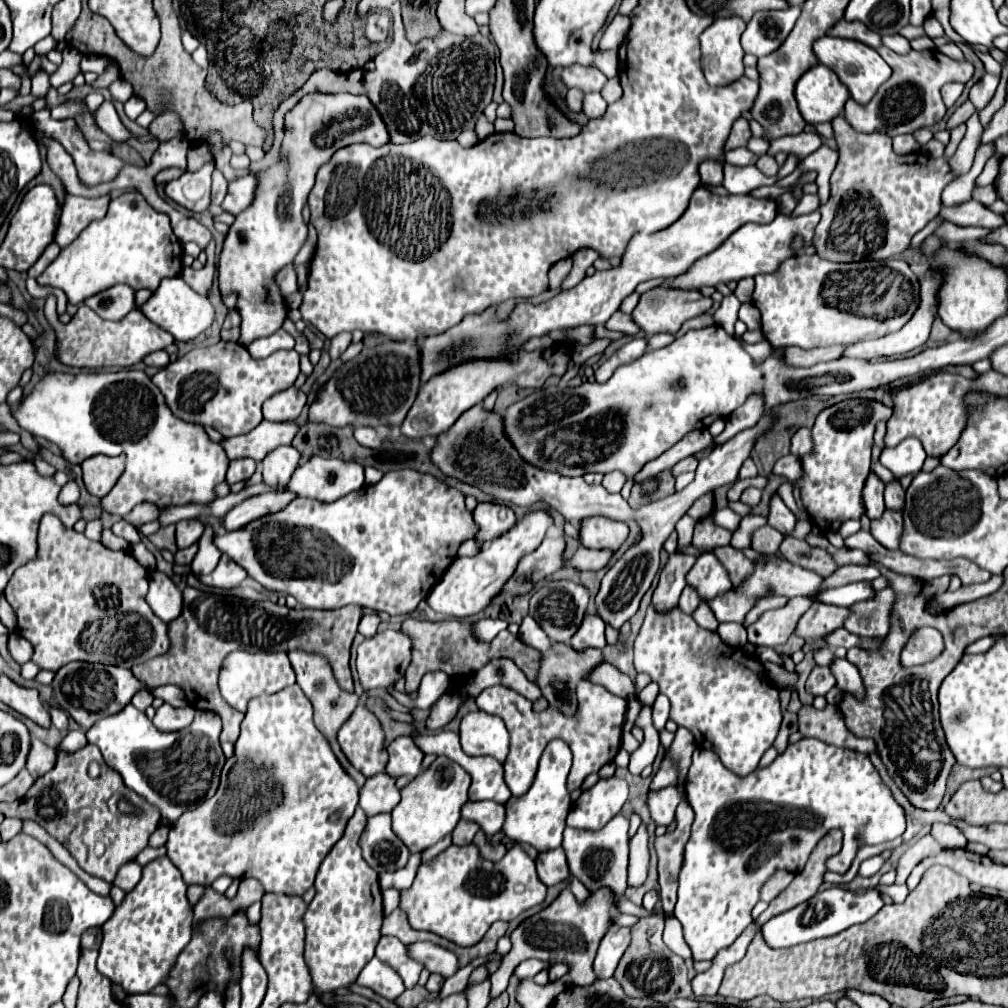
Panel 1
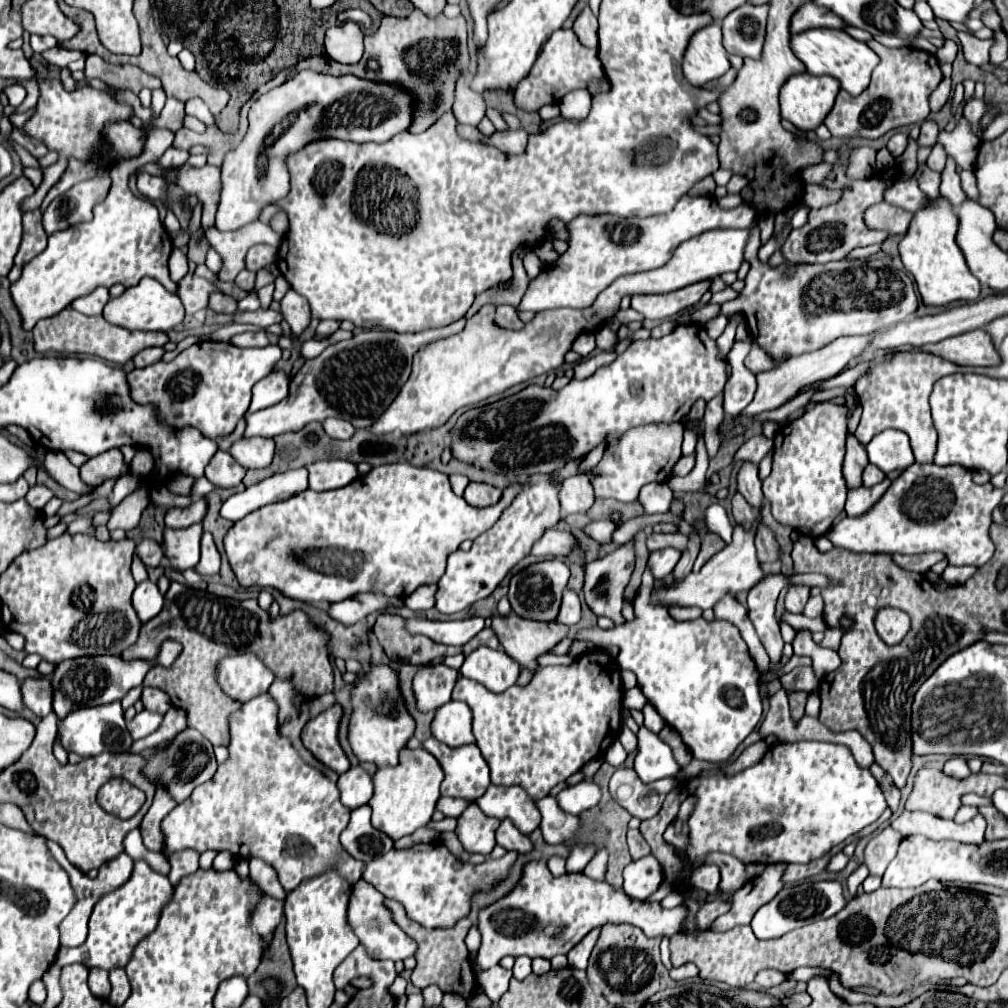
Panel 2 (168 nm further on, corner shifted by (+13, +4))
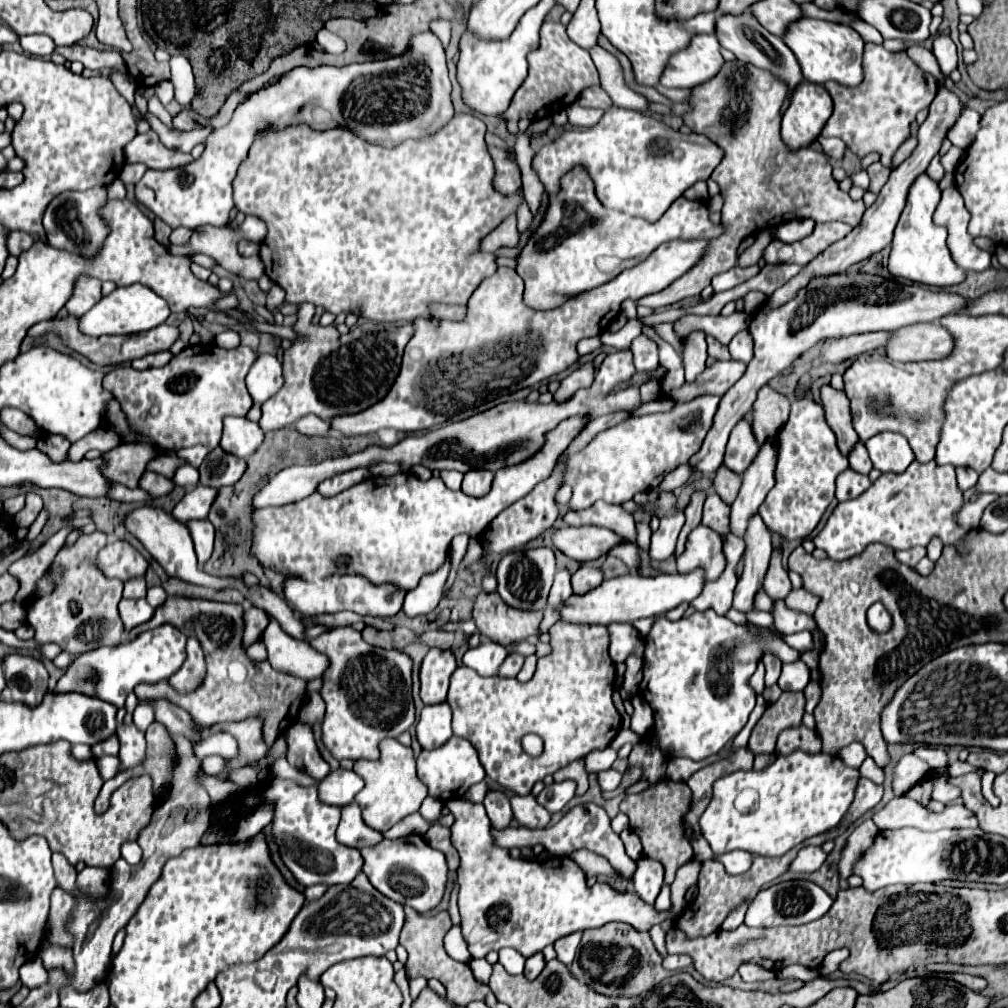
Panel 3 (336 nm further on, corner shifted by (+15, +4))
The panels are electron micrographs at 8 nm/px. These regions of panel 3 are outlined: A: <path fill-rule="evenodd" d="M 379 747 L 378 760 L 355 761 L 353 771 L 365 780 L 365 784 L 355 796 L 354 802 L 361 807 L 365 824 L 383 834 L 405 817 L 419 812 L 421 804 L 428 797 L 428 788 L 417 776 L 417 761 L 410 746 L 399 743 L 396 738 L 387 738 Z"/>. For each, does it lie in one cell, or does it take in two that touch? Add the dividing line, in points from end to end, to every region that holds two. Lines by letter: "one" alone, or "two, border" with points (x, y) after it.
A: one

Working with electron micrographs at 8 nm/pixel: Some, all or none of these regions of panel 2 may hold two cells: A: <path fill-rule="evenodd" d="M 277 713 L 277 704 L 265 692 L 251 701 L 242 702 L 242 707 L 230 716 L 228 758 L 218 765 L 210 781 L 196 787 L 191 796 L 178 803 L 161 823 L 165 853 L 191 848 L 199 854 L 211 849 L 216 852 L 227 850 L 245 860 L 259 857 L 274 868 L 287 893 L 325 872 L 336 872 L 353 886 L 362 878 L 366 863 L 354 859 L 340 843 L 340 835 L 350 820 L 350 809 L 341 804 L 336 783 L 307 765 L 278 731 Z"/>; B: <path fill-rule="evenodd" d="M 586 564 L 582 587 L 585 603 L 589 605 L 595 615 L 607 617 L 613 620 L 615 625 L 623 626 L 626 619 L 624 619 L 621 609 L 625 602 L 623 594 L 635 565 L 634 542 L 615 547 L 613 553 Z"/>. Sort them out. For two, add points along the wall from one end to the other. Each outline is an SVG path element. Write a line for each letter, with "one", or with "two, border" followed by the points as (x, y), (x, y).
A: one
B: one

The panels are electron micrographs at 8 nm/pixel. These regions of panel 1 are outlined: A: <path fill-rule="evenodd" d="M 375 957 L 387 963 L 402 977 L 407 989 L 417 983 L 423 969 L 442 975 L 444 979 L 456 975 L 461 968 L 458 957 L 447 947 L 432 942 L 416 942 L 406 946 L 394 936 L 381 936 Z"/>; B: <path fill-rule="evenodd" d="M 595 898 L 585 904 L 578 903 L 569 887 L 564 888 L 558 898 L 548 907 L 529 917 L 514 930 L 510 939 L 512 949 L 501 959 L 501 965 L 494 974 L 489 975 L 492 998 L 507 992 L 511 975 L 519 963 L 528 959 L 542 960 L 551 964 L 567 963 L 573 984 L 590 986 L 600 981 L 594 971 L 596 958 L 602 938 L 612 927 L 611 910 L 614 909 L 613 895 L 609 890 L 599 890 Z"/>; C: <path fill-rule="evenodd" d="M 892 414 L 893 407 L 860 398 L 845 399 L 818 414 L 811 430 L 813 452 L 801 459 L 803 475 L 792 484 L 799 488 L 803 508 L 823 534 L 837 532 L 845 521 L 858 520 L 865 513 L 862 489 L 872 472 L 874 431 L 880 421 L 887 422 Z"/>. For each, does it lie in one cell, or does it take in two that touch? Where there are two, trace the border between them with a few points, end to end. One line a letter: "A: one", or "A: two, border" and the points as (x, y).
A: two, border (409, 946), (409, 953), (425, 967)
B: one
C: one

